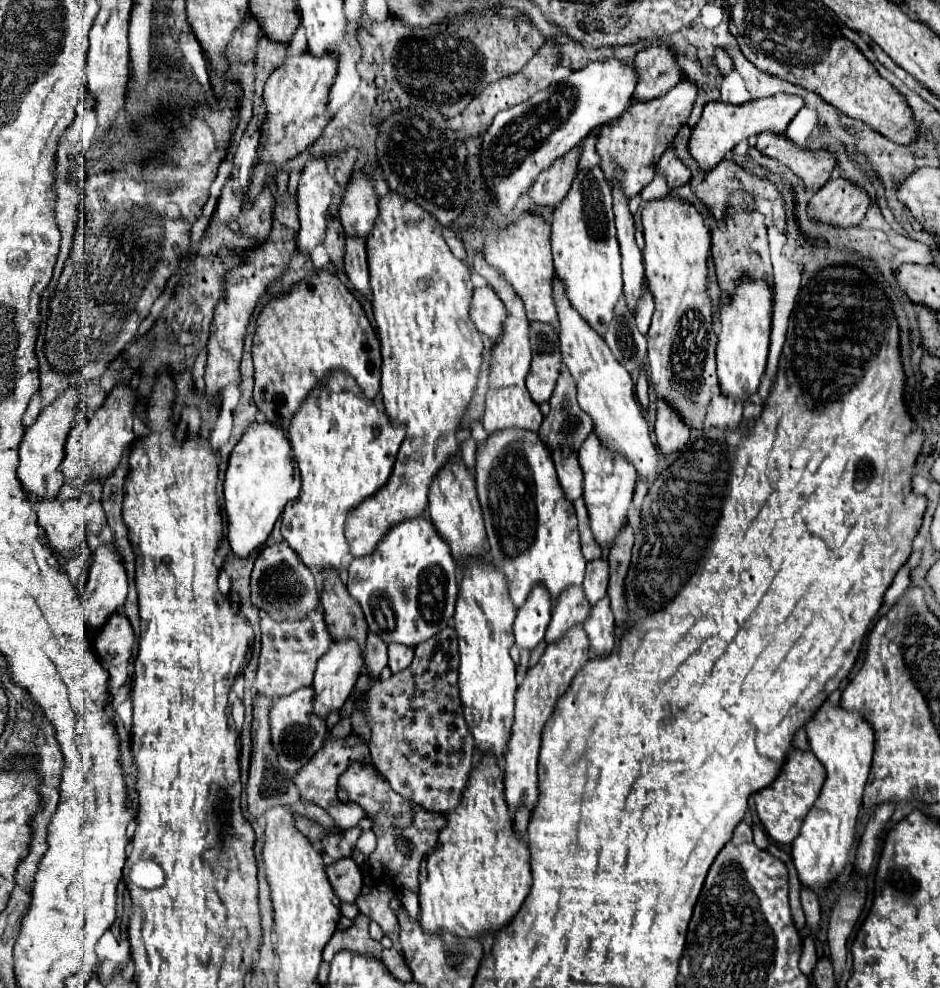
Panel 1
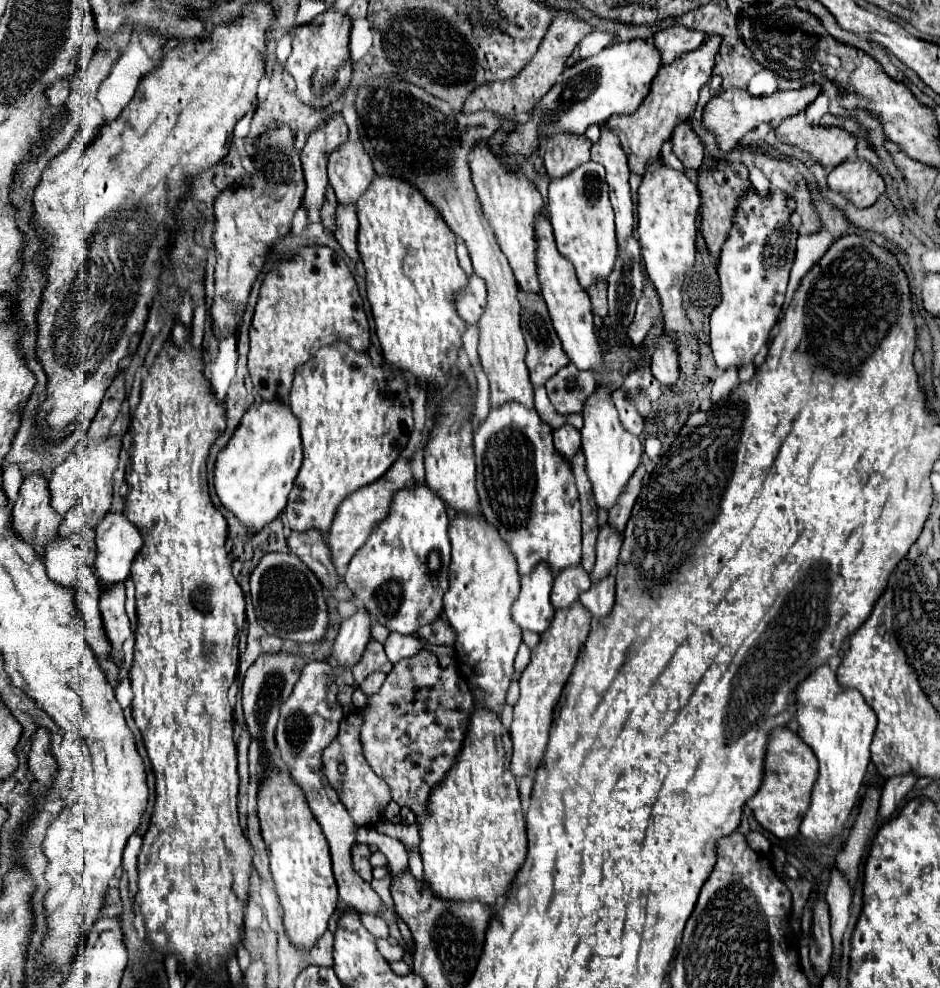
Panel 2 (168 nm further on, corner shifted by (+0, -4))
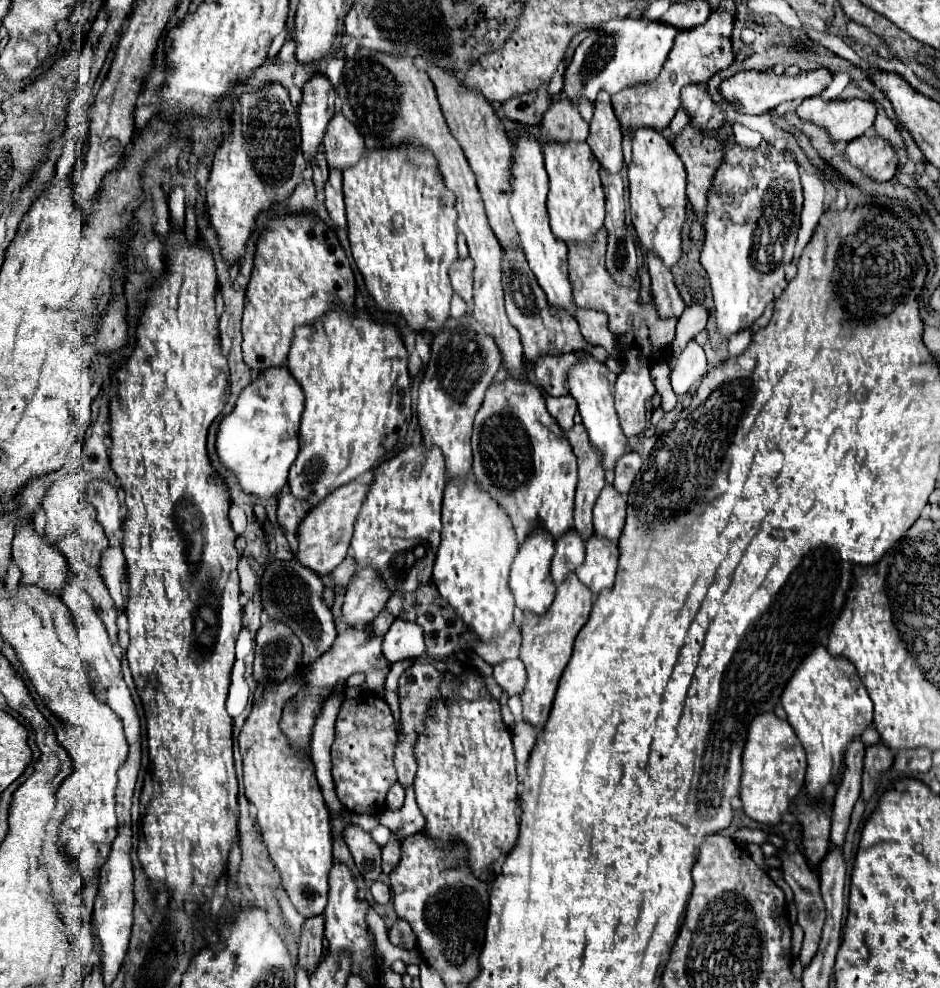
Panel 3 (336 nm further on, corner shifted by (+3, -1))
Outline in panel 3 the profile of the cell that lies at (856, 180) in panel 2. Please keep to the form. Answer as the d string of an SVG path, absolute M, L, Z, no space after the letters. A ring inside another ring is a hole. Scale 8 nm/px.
M864 134L860 138L854 138L852 142L848 142L844 154L848 162L880 182L890 180L898 168L896 148L876 134Z

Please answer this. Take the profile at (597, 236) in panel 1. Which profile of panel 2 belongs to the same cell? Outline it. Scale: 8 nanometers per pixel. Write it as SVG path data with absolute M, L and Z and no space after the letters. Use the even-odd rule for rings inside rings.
M583 163L577 171L549 183L549 221L553 225L557 251L575 267L579 285L587 291L599 281L607 281L617 259L613 207L605 181L605 169L595 163Z

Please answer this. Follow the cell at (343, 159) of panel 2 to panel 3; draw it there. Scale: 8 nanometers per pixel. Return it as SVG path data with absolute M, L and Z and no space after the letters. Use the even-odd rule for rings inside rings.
M336 112L324 134L324 148L330 168L344 170L356 164L364 154L364 140L358 128L340 112Z

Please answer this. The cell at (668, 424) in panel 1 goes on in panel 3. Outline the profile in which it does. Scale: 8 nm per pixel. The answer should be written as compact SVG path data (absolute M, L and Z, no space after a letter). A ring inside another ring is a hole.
M654 254L646 256L648 270L652 276L652 292L654 292L654 302L662 318L668 316L680 316L684 312L684 300L678 294L678 288L674 286L670 270L662 264L662 260Z

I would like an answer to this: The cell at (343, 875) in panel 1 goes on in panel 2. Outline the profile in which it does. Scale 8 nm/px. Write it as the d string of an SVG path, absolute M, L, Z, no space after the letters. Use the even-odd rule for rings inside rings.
M355 845L353 847L353 869L361 875L363 881L371 881L371 863L369 863L371 851L367 845Z

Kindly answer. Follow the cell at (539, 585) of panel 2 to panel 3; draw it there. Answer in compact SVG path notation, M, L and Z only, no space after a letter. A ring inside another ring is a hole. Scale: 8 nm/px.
M536 528L534 532L530 532L530 536L520 546L520 550L514 558L514 564L512 564L512 572L510 572L510 588L516 598L516 606L520 610L544 614L550 608L550 604L554 600L554 592L556 592L556 584L550 574L552 556L554 556L554 540L552 540L550 532L546 532L544 528Z

